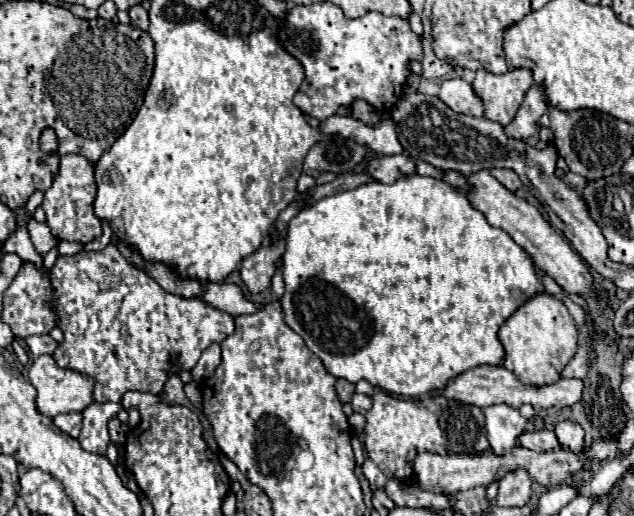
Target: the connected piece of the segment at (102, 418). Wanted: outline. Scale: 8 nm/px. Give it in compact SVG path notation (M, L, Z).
M92 403L88 405L82 413L84 413L84 425L80 431L80 445L86 451L104 455L106 447L110 443L110 435L108 435L108 421L110 417L114 417L118 411L122 409L120 403Z

